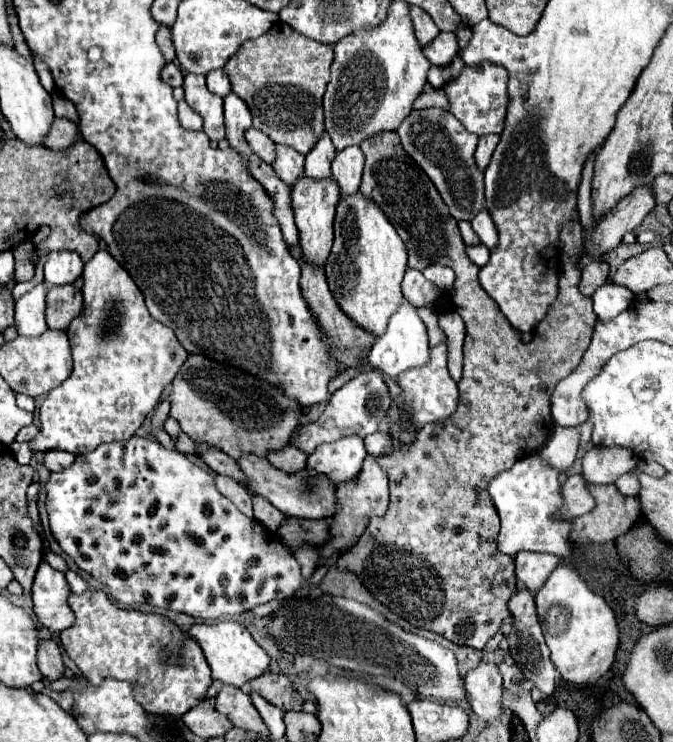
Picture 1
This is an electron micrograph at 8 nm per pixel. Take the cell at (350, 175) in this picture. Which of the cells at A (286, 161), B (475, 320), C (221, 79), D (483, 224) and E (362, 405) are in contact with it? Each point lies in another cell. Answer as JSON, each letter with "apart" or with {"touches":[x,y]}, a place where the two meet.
{"A":"apart","B":{"touches":[363,166]},"C":"apart","D":"apart","E":"apart"}

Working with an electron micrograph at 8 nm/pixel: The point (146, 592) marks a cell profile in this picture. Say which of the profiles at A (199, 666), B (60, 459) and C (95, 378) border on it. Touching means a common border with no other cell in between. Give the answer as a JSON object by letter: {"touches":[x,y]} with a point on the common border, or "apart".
{"A":{"touches":[110,595]},"B":{"touches":[66,467]},"C":{"touches":[104,443]}}

